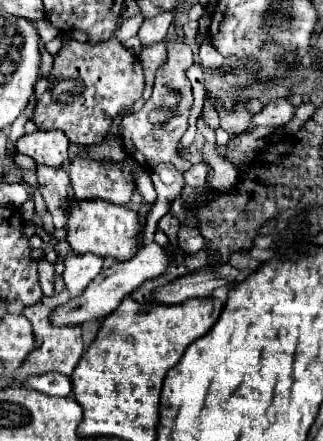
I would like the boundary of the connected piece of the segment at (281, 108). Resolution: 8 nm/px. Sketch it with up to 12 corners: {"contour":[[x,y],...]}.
{"contour":[[287,98],[253,114],[255,126],[285,126],[295,114]]}

